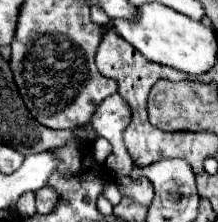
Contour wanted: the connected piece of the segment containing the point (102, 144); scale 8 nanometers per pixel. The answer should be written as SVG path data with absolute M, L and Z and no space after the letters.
M97 138L93 144L93 162L103 164L109 154L111 154L111 144L105 138Z

